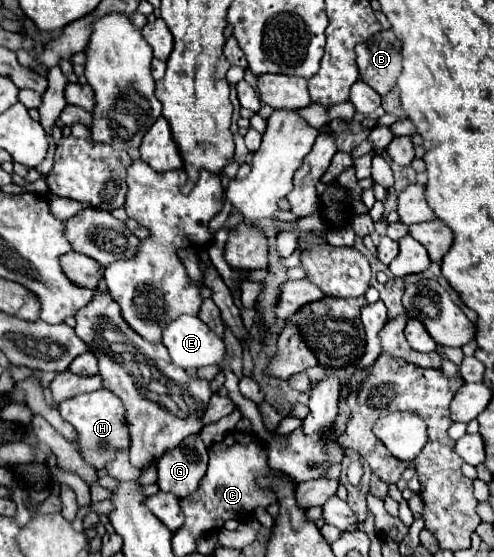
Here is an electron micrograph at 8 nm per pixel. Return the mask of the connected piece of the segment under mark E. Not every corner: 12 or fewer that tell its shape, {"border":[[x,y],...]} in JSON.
{"border":[[194,315],[164,329],[182,369],[220,365],[224,341]]}

